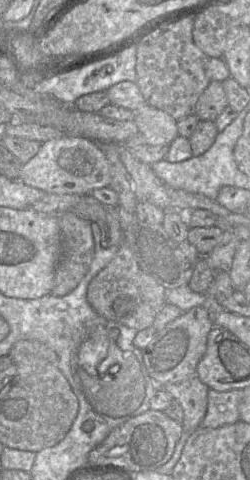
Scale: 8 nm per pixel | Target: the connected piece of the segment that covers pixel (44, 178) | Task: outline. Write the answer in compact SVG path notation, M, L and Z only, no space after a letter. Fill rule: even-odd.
M64 135L42 143L38 153L22 165L19 180L46 193L90 195L93 190L110 185L111 167L100 144L83 136Z

